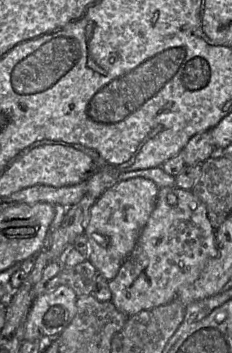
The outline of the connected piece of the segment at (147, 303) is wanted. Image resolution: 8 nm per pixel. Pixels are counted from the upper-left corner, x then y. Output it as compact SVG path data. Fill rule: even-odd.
M162 187L159 188L157 194L157 201L154 210L152 211L145 227L143 228L137 243L130 253L128 258L122 263L116 277L108 281L109 289L112 293L111 302L114 306L125 314L127 317L135 315L143 310L150 310L155 307L168 304L176 298L177 291L184 285L194 282L200 275L201 271L207 264L207 262L216 256L216 240L215 240L215 229L212 227L205 205L192 193L191 190L184 190L178 187ZM167 193L174 193L177 197L175 205L170 205L167 202Z

